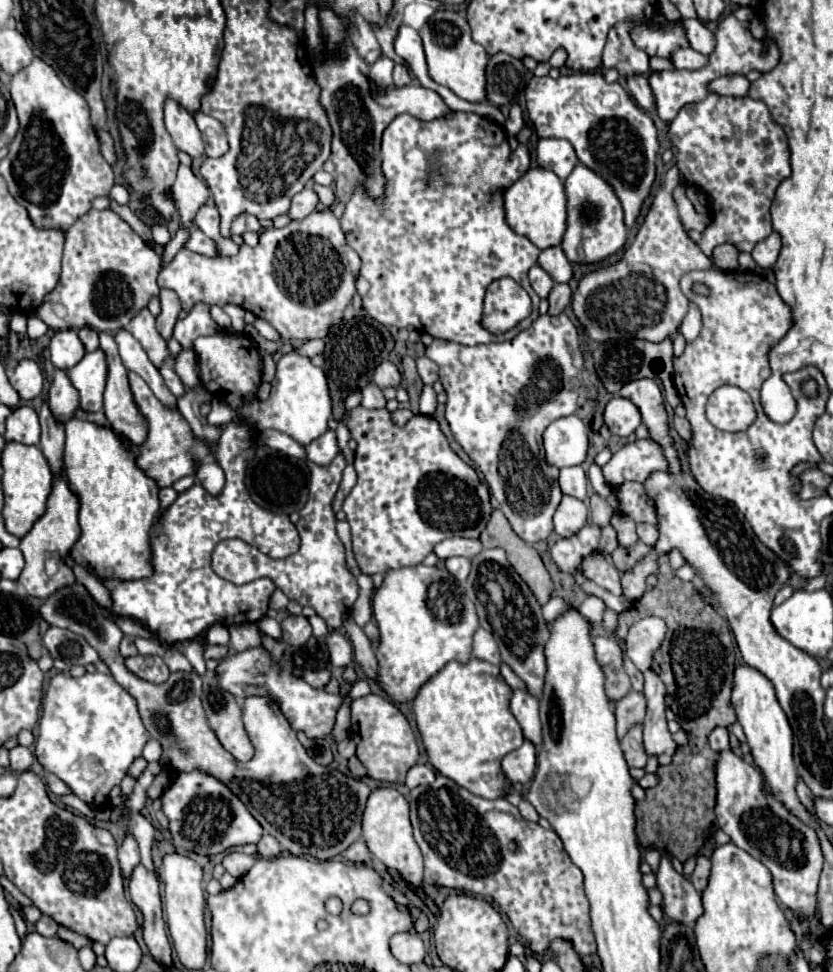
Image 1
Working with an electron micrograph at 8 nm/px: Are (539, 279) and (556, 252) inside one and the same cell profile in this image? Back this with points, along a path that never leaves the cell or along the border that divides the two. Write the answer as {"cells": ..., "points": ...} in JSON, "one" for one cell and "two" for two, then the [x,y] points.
{"cells":"two","points":[[537,264],[552,277],[555,283]]}

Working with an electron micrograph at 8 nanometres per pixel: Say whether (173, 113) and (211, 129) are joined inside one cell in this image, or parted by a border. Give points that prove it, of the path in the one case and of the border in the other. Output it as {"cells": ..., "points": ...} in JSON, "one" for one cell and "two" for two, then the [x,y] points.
{"cells":"two","points":[[193,114],[196,125],[200,130],[202,139],[204,140],[205,151],[203,156]]}

